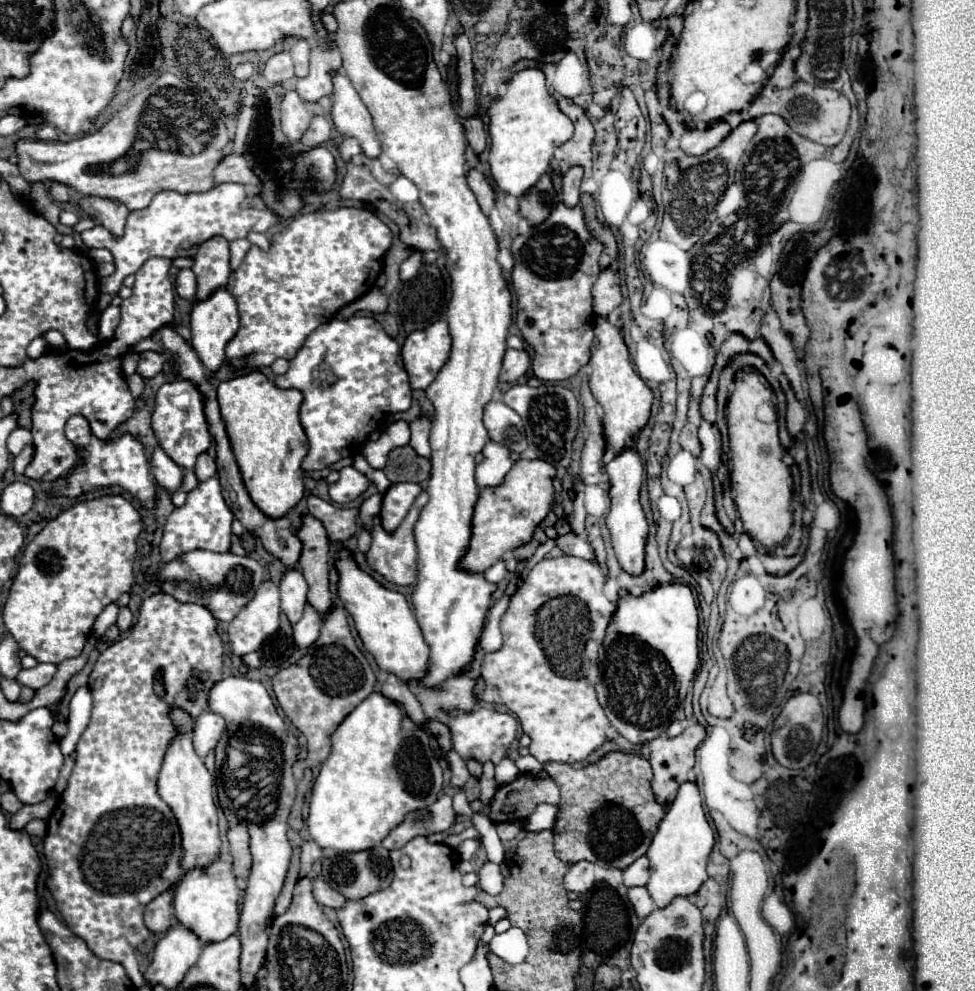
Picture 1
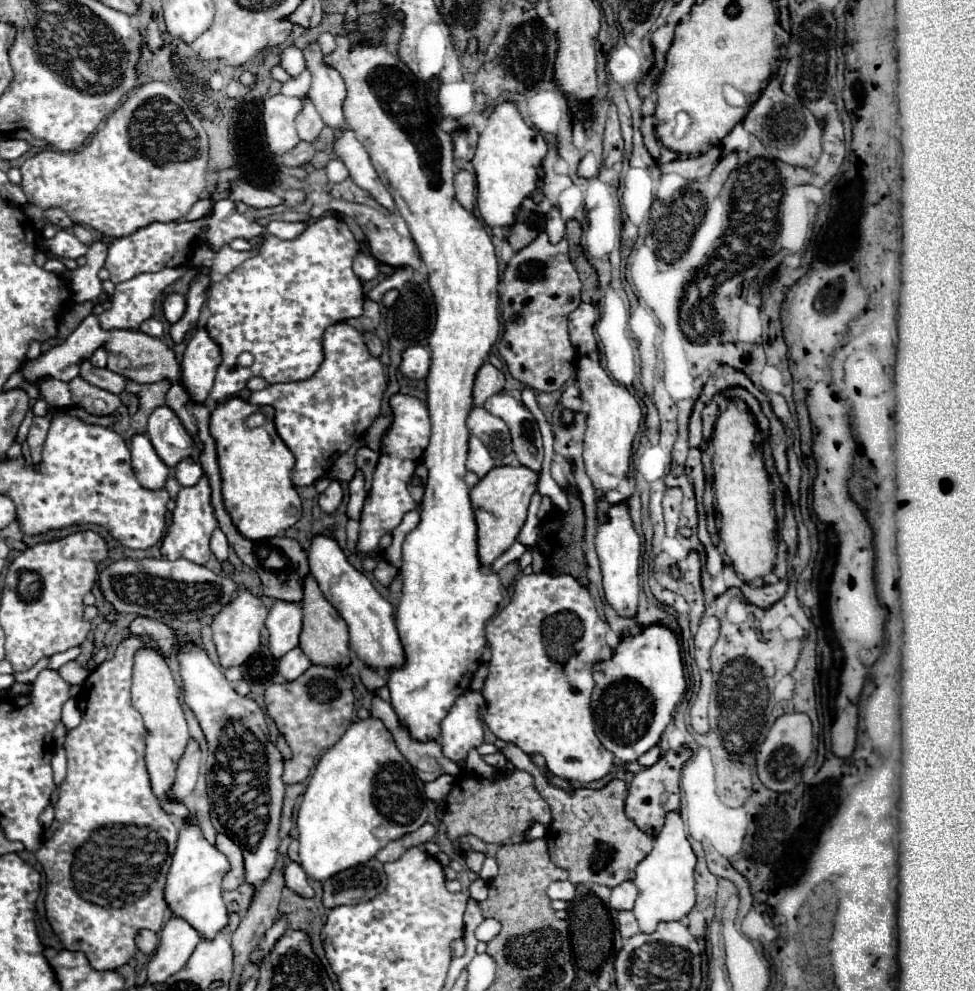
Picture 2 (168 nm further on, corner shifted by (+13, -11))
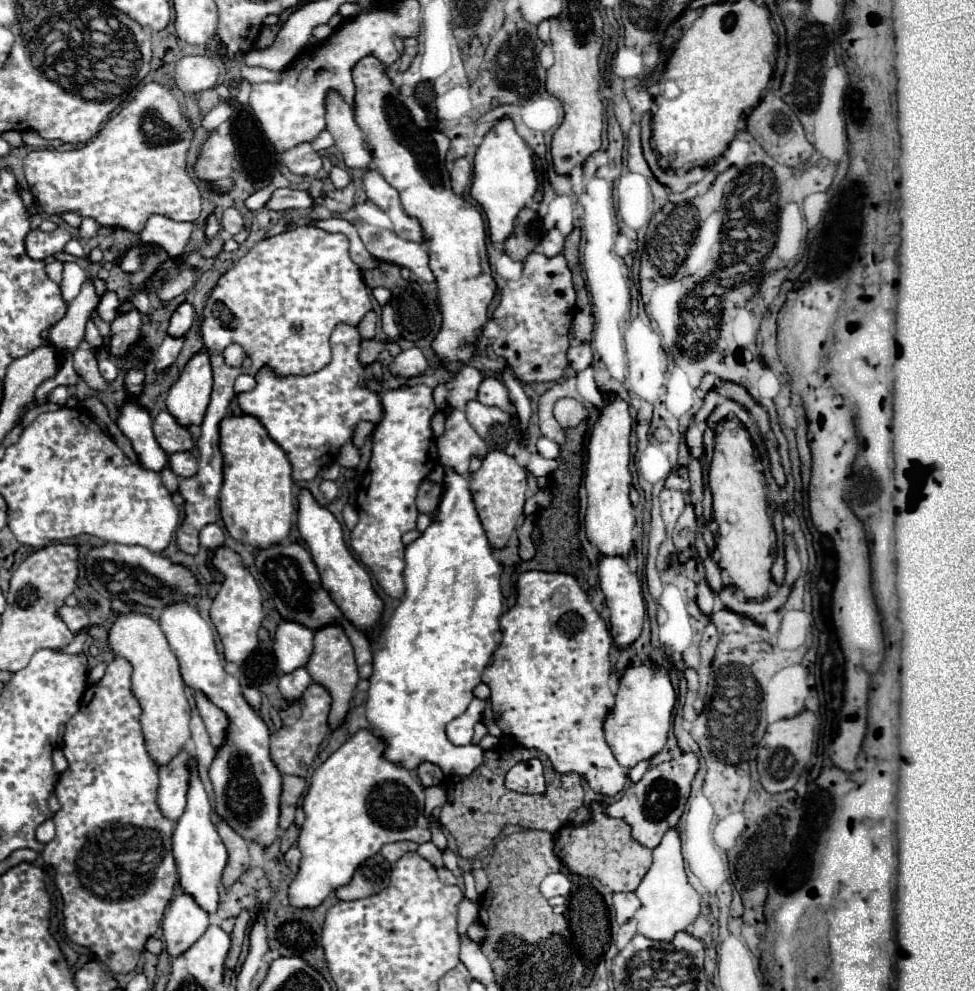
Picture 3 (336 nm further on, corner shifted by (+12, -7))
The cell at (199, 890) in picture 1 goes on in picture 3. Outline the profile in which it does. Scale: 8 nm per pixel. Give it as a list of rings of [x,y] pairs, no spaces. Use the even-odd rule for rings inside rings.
[[[191,770],[191,788],[187,794],[187,806],[181,818],[177,820],[175,832],[173,832],[173,856],[177,864],[177,874],[179,874],[179,884],[181,890],[207,912],[215,914],[219,908],[219,884],[223,870],[227,866],[227,850],[211,822],[211,806],[207,792],[203,790],[203,784],[197,776],[197,770]]]

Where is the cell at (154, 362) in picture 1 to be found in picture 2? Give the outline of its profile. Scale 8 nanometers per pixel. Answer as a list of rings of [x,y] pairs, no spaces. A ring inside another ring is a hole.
[[[88,360],[80,366],[80,378],[112,394],[120,394],[124,390],[124,378],[120,374],[110,372],[106,368],[94,368]]]

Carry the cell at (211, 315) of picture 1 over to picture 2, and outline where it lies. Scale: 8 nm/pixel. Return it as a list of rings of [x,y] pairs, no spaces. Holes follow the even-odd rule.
[[[204,328],[198,330],[188,342],[180,364],[182,386],[186,388],[186,392],[194,402],[198,404],[206,402],[220,362],[222,362],[222,356],[220,356],[218,344],[208,336]]]

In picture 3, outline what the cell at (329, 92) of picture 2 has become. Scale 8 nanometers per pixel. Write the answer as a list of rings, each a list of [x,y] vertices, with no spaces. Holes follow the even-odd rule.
[[[327,90],[325,96],[327,110],[327,130],[335,138],[339,152],[349,168],[367,170],[371,164],[371,154],[363,144],[363,132],[353,120],[353,108],[343,100],[337,90]]]

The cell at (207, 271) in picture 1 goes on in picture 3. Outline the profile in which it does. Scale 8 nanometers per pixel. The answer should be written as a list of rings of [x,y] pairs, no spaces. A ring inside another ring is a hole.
[[[165,336],[163,344],[161,344],[159,350],[155,352],[155,366],[157,366],[157,372],[175,362],[175,358],[177,358],[177,354],[179,354],[183,342],[185,342],[185,336],[181,336],[181,338]]]

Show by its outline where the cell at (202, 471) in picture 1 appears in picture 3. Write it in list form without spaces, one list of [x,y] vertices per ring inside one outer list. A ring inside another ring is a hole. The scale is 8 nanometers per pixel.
[[[191,452],[171,454],[169,456],[169,468],[181,478],[191,478],[197,474],[197,458]]]

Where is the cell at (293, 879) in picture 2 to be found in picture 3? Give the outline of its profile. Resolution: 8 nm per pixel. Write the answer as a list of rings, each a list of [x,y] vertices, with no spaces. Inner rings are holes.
[[[291,846],[289,850],[287,850],[287,854],[285,854],[285,862],[287,862],[287,866],[291,868],[291,872],[299,872],[299,860],[301,860],[301,852],[299,852],[299,848],[297,846]]]

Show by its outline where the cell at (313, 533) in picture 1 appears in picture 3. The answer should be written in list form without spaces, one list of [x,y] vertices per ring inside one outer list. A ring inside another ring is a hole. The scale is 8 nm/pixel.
[[[329,624],[329,626],[323,626],[315,632],[315,646],[313,646],[313,654],[309,656],[307,670],[315,682],[323,684],[331,692],[333,706],[331,706],[331,714],[329,714],[329,726],[337,728],[347,714],[349,700],[351,700],[353,690],[359,682],[357,664],[353,658],[353,646],[351,646],[351,642],[345,634],[345,628],[341,624]]]

